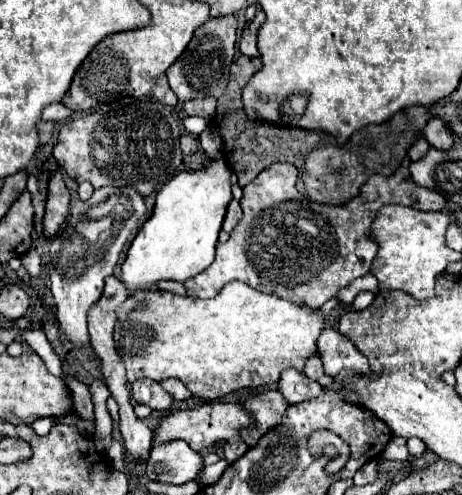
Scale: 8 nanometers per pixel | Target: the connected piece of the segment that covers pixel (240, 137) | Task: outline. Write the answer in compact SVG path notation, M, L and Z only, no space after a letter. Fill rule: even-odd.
M240 56L230 70L230 82L222 98L218 98L218 110L214 116L214 126L220 130L224 138L224 156L230 164L232 172L238 176L238 184L246 186L250 184L264 168L268 168L274 162L290 162L296 168L302 168L306 162L312 146L324 138L324 134L310 132L310 130L298 130L298 128L280 128L264 122L252 122L248 120L244 108L242 108L242 88L246 86L248 78L262 68L260 58L248 58Z

